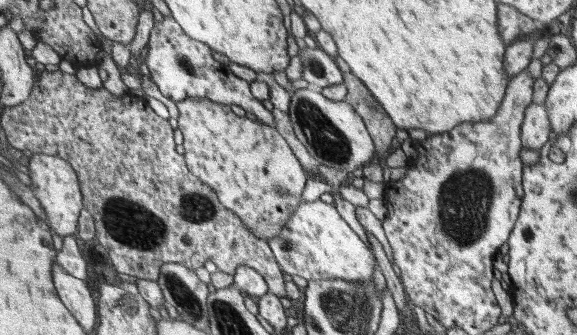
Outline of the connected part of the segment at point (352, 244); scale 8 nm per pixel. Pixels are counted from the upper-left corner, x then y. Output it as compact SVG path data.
M316 197L302 202L280 236L270 238L269 244L285 273L300 275L306 280L340 278L372 283L375 266L379 265L372 248L353 230L340 210Z

